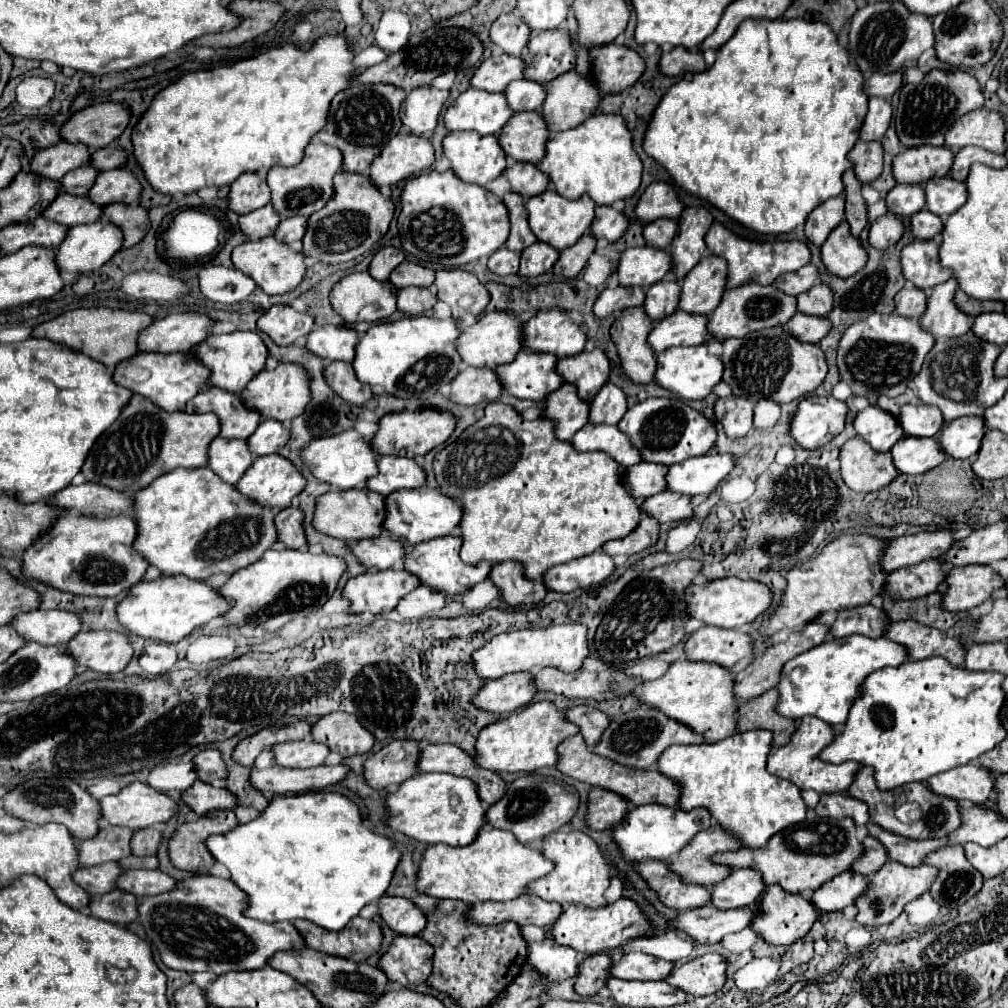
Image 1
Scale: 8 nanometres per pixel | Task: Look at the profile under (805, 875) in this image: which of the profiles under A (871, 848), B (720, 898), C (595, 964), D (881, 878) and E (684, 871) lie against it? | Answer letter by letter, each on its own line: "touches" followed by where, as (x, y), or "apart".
A: touches (858, 856)
B: touches (751, 869)
C: apart
D: apart
E: touches (722, 852)

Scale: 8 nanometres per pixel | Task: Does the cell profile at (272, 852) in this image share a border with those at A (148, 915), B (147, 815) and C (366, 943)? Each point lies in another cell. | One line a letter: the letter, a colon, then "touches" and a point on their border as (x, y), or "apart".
A: touches (246, 907)
B: apart
C: touches (322, 927)

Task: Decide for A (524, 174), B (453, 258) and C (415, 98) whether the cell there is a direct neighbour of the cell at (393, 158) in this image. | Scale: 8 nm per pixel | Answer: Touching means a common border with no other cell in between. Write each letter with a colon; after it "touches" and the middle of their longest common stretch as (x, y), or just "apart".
A: apart
B: touches (418, 173)
C: touches (416, 133)

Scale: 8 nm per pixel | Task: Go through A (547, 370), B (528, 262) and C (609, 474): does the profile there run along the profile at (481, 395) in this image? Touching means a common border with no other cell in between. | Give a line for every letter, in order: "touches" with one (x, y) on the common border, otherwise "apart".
A: touches (499, 379)
B: apart
C: touches (492, 401)

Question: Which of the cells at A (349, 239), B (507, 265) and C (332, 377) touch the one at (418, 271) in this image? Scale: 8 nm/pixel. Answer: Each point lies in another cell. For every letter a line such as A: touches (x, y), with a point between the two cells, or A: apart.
A: apart
B: apart
C: apart

